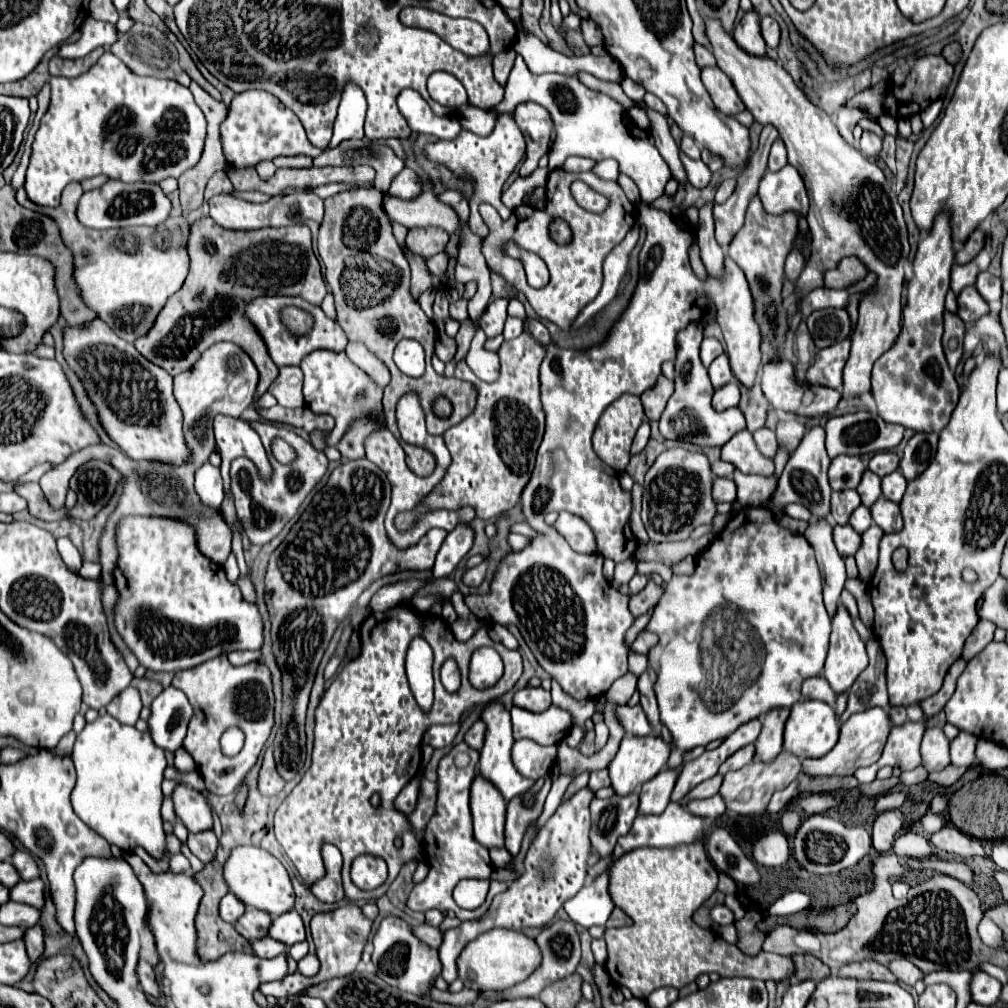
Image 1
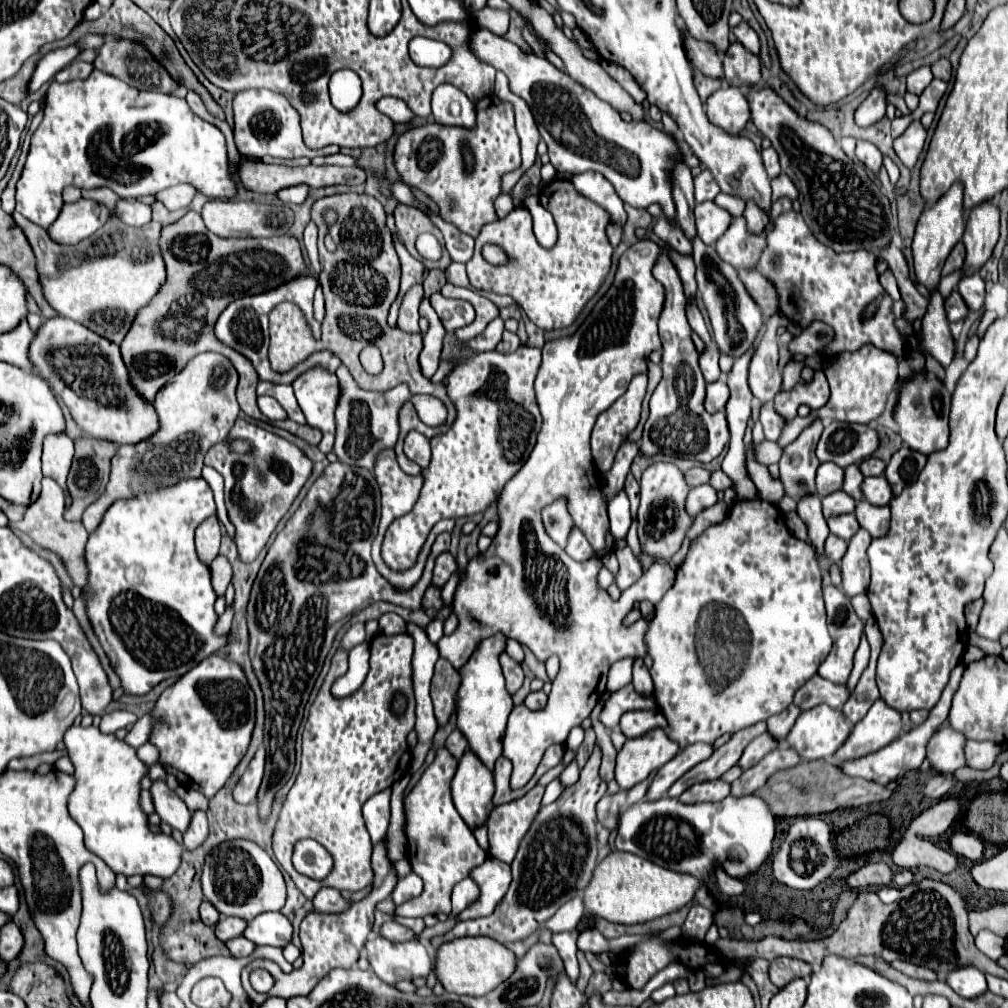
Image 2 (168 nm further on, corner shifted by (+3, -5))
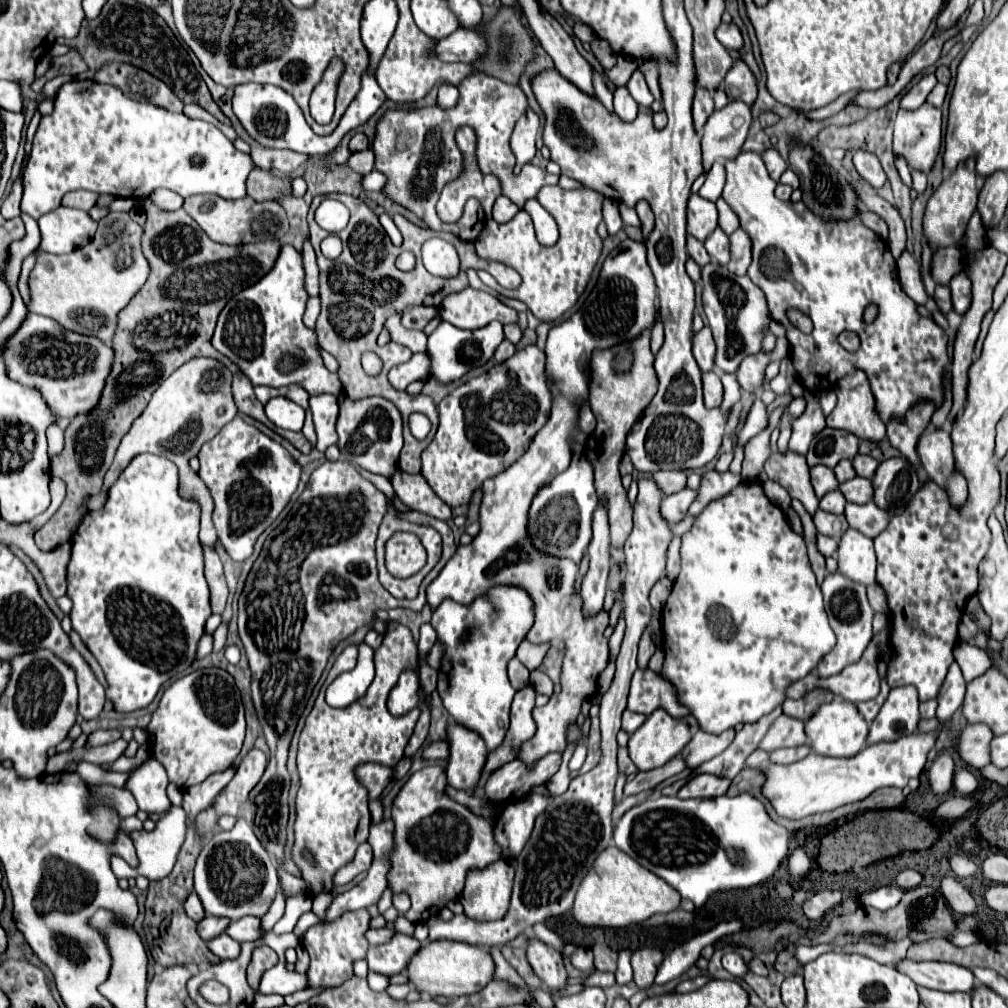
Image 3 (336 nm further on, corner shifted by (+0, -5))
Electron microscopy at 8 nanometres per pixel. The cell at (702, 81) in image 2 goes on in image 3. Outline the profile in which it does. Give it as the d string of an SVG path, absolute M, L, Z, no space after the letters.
M696 88L696 96L694 96L694 106L692 106L692 116L694 116L694 126L698 132L702 132L702 126L706 124L708 116L714 110L714 100L710 96L710 90L706 88Z

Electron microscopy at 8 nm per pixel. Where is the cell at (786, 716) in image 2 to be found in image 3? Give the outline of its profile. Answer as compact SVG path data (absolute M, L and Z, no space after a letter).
M816 690L816 694L808 694L808 698L802 700L786 700L782 704L782 712L790 718L798 718L798 720L808 720L822 704L830 702L832 694L824 694L824 690Z

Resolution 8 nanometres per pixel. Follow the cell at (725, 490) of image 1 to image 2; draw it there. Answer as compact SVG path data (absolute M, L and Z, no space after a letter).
M709 484L691 488L689 498L685 498L685 506L687 506L691 516L697 516L699 512L703 512L709 506L713 506L715 502L717 502L717 490L713 486L709 486Z

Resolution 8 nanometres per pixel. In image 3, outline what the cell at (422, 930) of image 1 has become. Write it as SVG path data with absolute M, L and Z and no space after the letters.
M370 928L370 930L366 932L366 938L368 938L368 942L370 942L372 946L376 946L376 944L386 944L388 940L392 940L392 936L394 936L394 928Z

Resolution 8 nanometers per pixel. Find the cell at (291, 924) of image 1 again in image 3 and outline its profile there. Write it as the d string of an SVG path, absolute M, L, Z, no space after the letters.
M244 916L240 920L234 920L228 930L226 930L228 936L232 936L234 940L238 942L256 942L264 936L264 930L260 926L260 918L256 916Z

